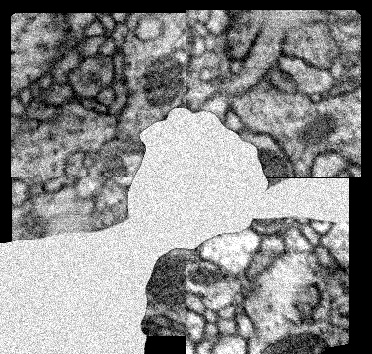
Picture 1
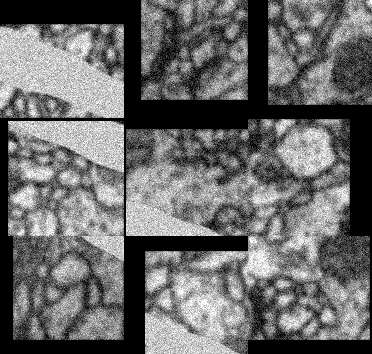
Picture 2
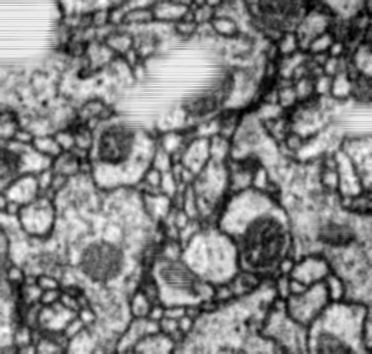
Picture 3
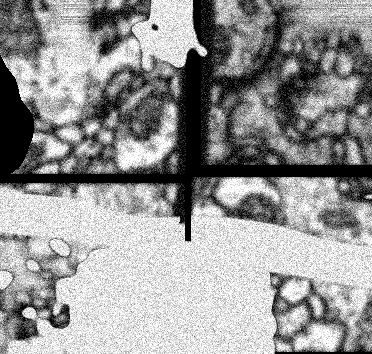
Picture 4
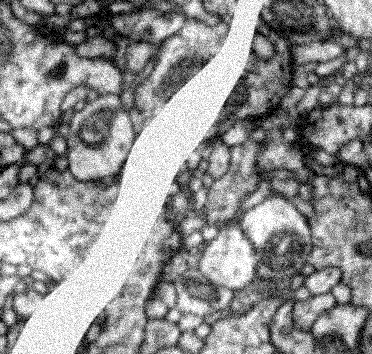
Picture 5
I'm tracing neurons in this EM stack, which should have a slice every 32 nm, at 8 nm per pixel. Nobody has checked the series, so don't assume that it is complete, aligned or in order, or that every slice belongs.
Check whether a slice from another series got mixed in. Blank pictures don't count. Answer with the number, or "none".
none

